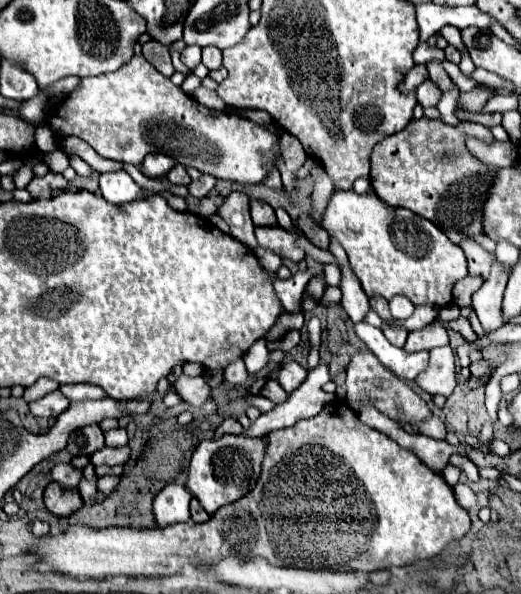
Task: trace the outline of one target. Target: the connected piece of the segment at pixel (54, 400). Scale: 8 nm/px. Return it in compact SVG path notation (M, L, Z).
M54 391L54 393L30 403L30 413L34 417L50 419L50 417L58 417L68 405L70 405L70 401L60 391Z

